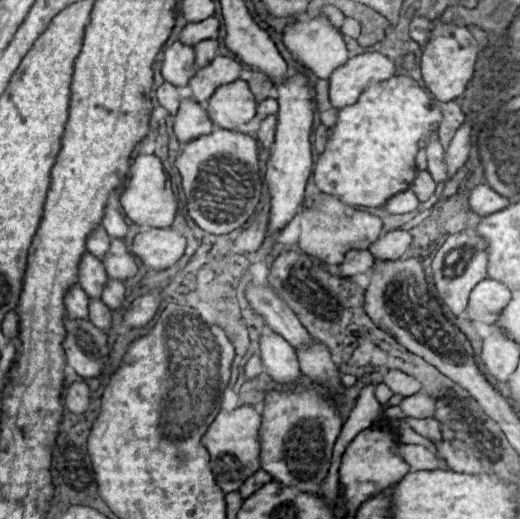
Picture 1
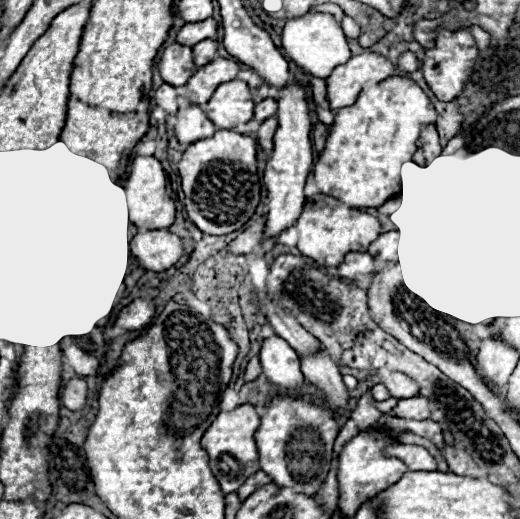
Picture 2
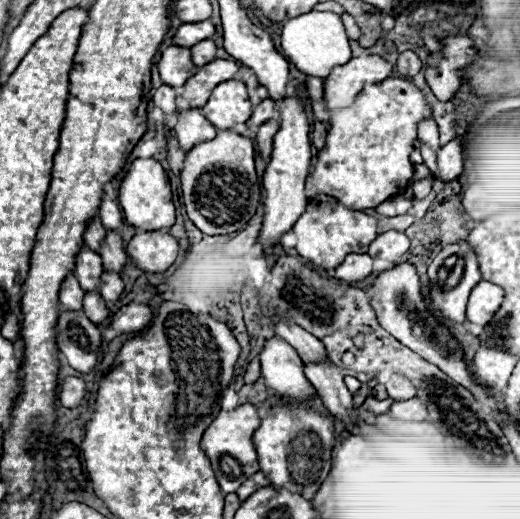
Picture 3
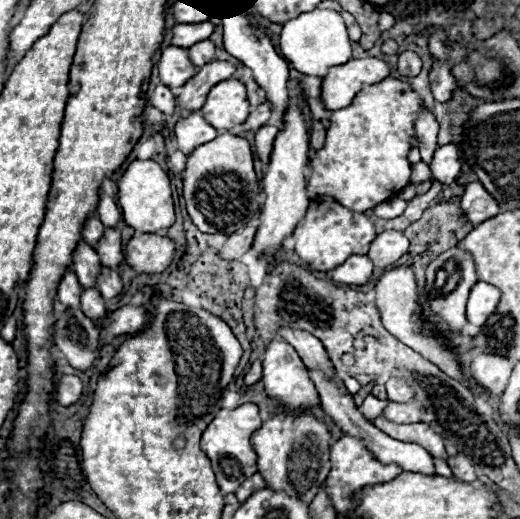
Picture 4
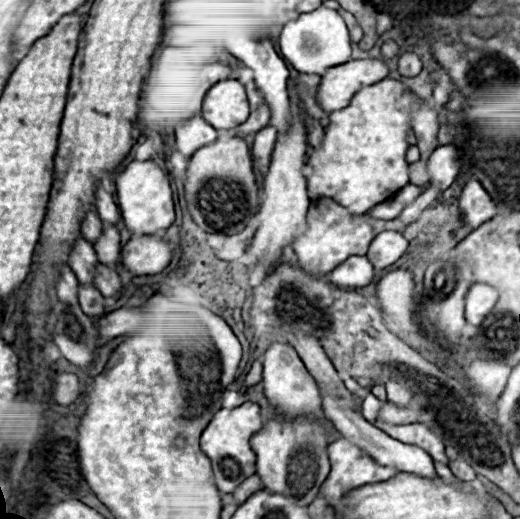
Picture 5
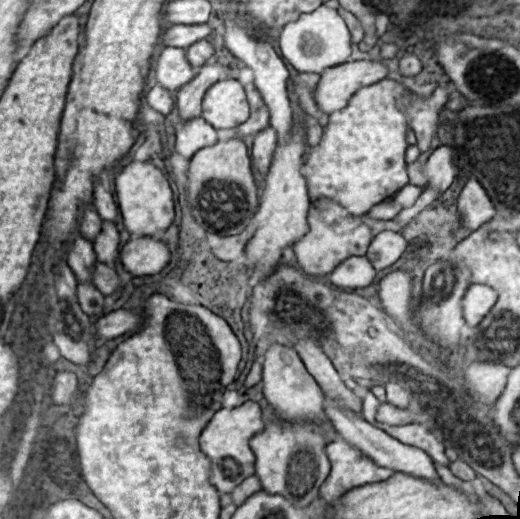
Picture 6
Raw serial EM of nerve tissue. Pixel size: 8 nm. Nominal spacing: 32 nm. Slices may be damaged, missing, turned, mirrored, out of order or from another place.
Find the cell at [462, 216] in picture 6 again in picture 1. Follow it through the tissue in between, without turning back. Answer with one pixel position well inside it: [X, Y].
[484, 201]

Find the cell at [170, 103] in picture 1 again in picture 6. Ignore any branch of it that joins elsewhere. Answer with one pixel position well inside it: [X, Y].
[159, 99]

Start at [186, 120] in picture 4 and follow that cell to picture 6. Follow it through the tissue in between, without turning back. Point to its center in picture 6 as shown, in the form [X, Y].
[196, 135]

